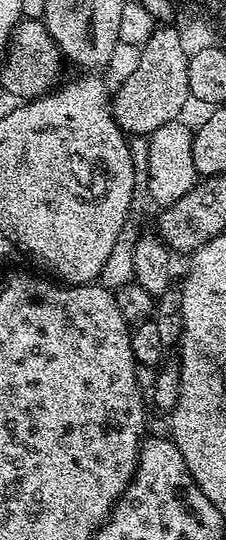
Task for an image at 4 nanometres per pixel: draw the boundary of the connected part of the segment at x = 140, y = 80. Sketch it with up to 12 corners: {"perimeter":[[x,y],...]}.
{"perimeter":[[157,27],[145,62],[111,97],[126,135],[154,133],[190,104],[189,58]]}

